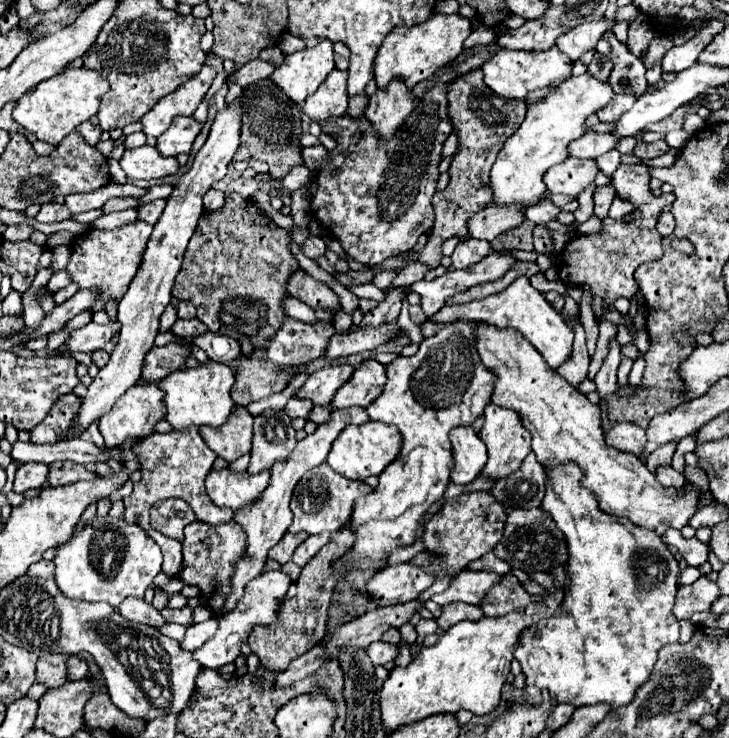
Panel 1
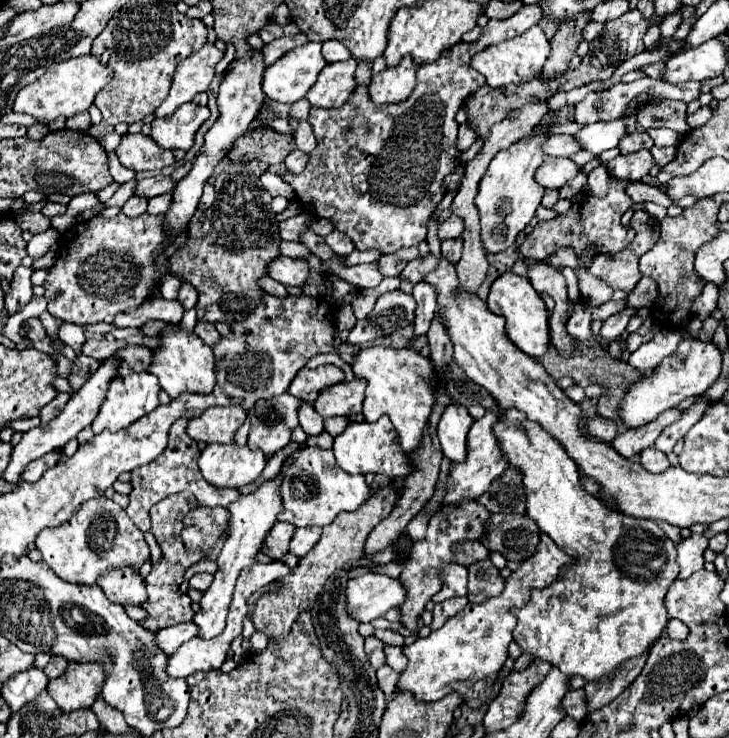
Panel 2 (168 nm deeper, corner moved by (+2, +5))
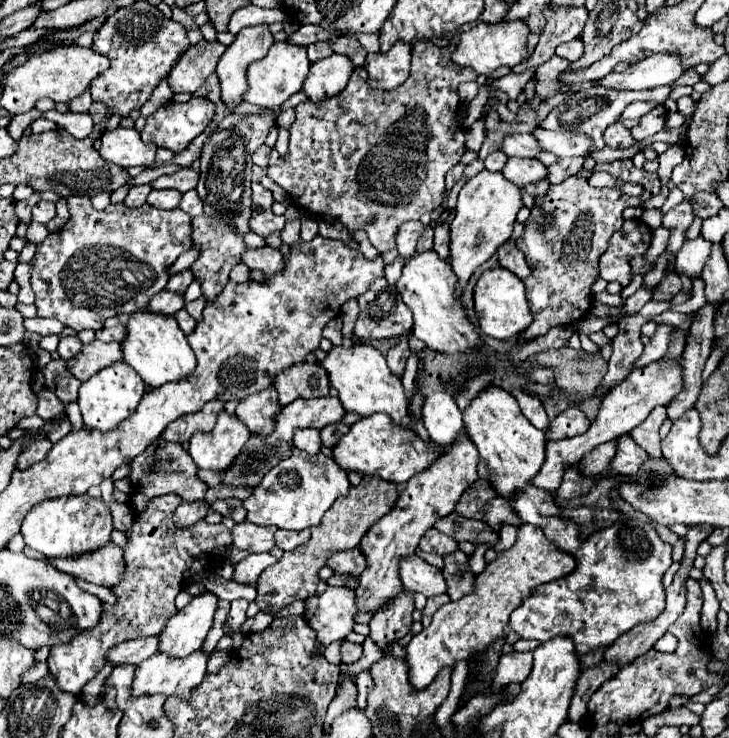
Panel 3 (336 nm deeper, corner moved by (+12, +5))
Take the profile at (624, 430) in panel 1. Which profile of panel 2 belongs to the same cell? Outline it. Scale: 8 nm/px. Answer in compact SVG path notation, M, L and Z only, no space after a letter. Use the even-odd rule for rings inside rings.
M594 417L588 421L588 433L596 439L602 439L606 443L614 441L618 435L618 423L614 419L604 419L604 417Z

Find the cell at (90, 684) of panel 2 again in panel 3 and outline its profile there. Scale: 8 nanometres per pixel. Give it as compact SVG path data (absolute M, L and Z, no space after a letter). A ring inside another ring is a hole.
M160 495L160 499L152 499L146 505L146 511L134 517L132 527L126 531L128 543L122 547L124 579L116 583L116 587L110 587L116 595L116 603L102 603L100 625L92 627L92 631L82 631L80 635L76 635L76 639L50 649L50 673L56 677L56 683L62 691L80 695L82 687L104 667L110 647L136 637L158 635L164 629L166 621L178 611L174 607L174 599L182 591L186 583L184 573L192 567L192 563L200 555L210 557L210 553L214 553L216 549L232 545L230 529L224 523L210 525L206 521L200 521L192 525L192 531L190 527L176 527L176 523L172 521L172 513L178 505L178 495Z

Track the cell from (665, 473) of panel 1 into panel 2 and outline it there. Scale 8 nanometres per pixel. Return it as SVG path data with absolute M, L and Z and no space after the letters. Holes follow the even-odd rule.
M648 447L640 453L640 463L650 471L650 473L662 473L670 467L670 461L666 459L666 455L654 447Z

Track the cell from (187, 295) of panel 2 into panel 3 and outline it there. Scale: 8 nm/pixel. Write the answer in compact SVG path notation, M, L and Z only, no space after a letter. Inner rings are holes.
M186 269L186 271L180 271L180 273L172 275L170 281L168 281L168 285L166 285L166 289L168 289L168 291L176 291L176 293L184 293L186 287L188 287L192 281L194 281L192 269Z

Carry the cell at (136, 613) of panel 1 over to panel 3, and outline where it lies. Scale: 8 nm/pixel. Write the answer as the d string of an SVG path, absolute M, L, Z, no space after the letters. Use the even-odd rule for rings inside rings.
M106 543L88 555L80 555L80 559L48 559L52 567L72 575L82 577L90 583L112 587L122 579L124 563L122 563L122 547L114 543Z

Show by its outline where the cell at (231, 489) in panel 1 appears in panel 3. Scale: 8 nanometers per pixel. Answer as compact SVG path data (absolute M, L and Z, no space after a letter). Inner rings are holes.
M222 411L218 415L216 427L208 435L192 435L188 453L200 469L224 473L234 463L248 437L248 427L244 427L244 423L236 419L236 415Z

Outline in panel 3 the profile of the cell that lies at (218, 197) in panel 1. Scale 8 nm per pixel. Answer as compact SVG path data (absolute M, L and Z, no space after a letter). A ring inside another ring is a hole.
M196 189L192 191L186 191L182 195L182 201L180 201L180 209L186 211L190 217L198 217L202 213L202 199L198 197Z

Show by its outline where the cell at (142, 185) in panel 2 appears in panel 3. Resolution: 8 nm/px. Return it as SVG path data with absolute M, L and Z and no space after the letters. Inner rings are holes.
M186 167L186 169L180 169L172 175L162 175L158 177L152 187L154 189L176 189L180 193L186 193L190 189L196 189L196 183L198 183L198 171Z

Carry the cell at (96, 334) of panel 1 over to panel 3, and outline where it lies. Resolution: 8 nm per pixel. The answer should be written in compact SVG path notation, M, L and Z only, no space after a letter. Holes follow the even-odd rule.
M168 289L154 295L150 305L146 307L146 311L162 313L162 315L174 315L180 309L184 309L184 295L176 295L174 291L168 291Z

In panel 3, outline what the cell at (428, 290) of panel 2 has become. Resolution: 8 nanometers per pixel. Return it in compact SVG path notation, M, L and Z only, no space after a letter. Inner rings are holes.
M402 337L402 341L388 351L386 361L388 361L388 367L390 367L390 371L392 371L394 375L398 375L398 377L404 375L404 365L406 365L406 359L408 359L410 353L412 353L412 351L410 351L410 347L408 347L408 339L406 339L406 337Z

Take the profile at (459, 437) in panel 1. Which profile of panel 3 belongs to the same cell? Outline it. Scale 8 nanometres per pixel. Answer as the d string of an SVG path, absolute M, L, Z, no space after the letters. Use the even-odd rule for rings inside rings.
M444 391L424 397L422 421L430 433L430 439L442 447L448 447L464 429L462 411L454 403L454 397Z

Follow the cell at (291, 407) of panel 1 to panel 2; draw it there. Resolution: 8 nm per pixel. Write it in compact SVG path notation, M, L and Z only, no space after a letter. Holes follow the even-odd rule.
M302 403L302 407L298 409L298 419L300 419L300 427L308 435L318 435L324 431L322 417L318 413L314 413L314 407L310 403Z

